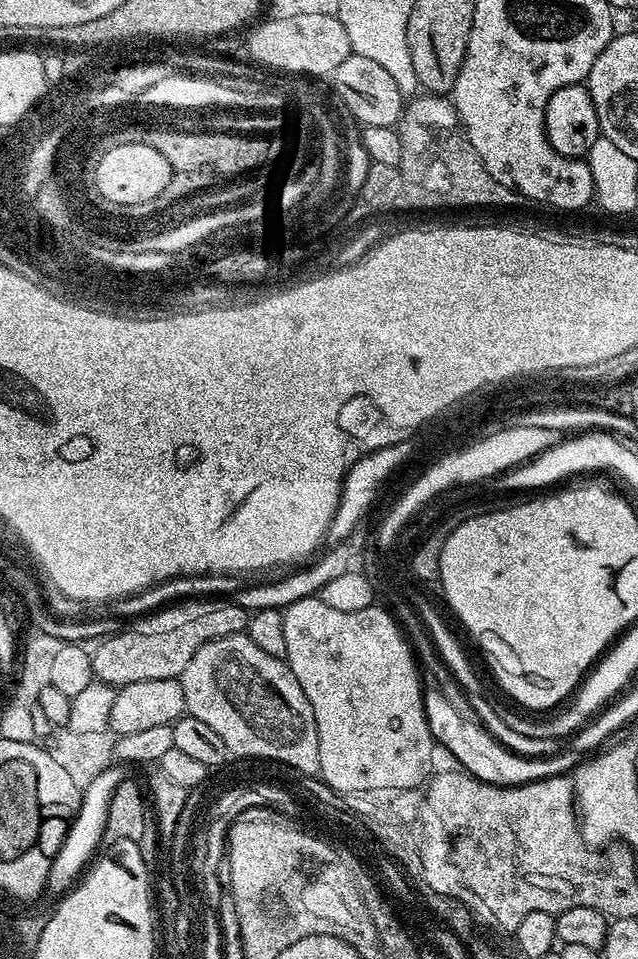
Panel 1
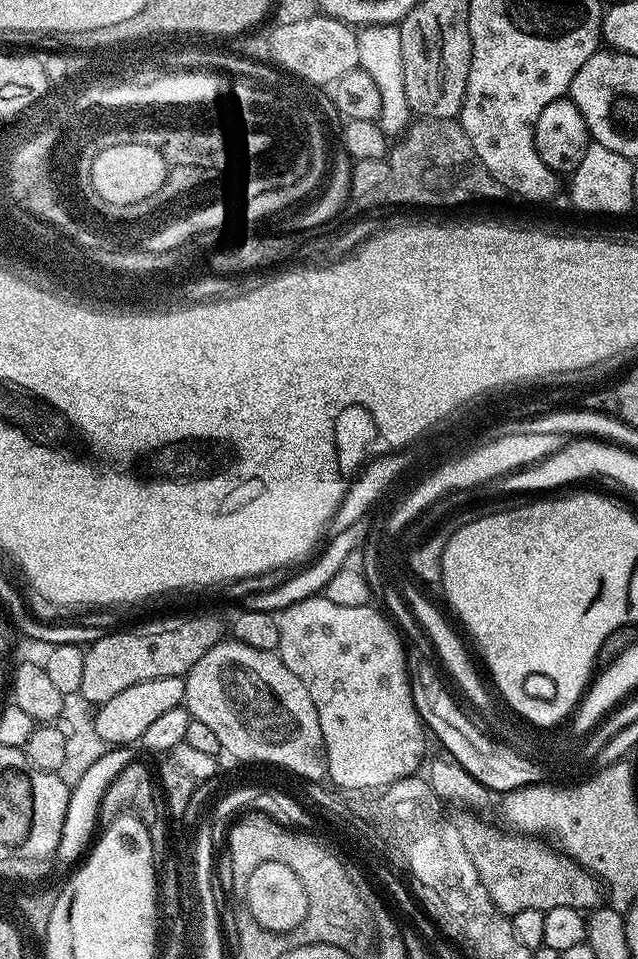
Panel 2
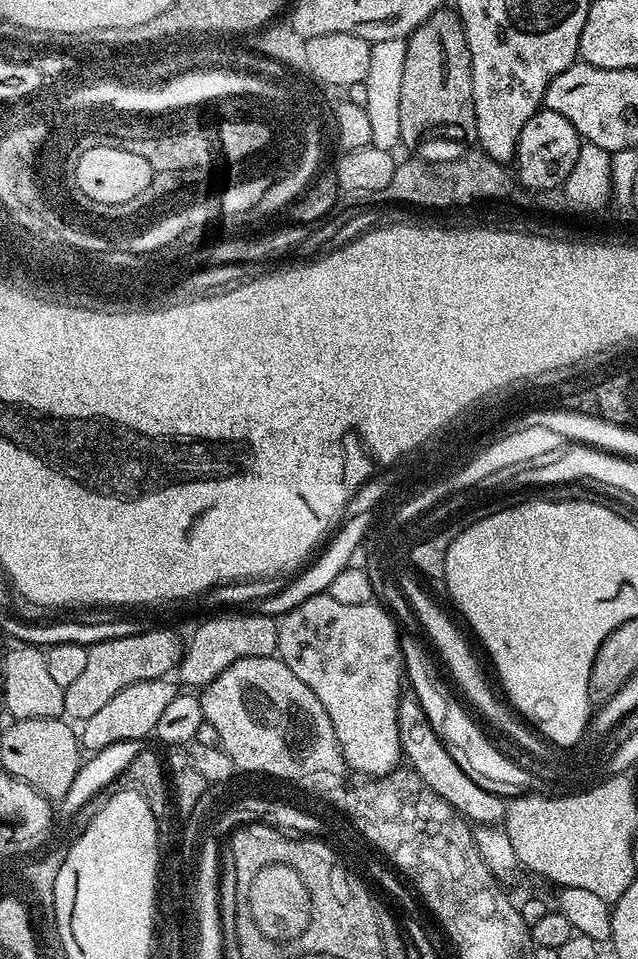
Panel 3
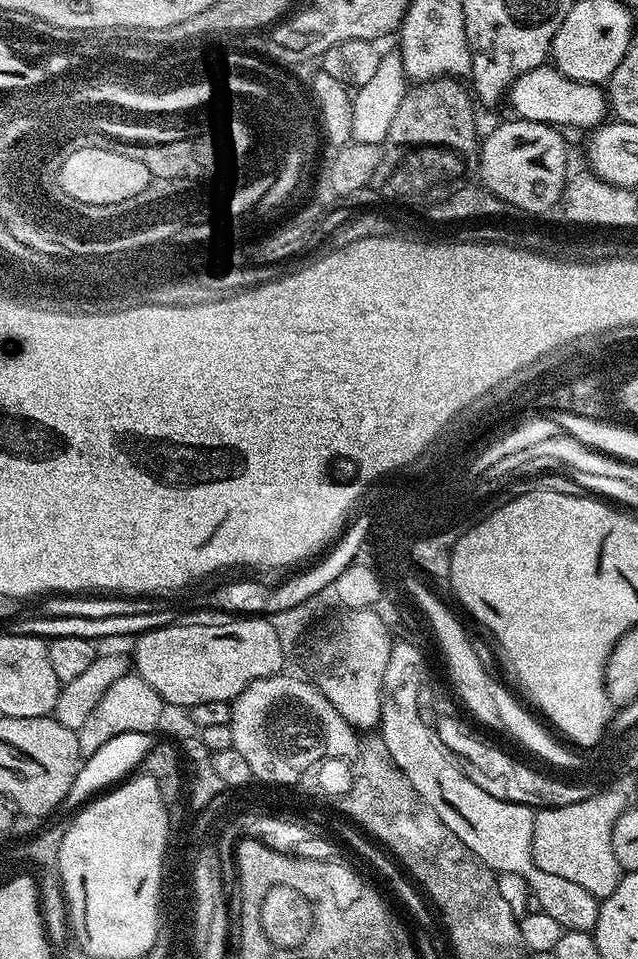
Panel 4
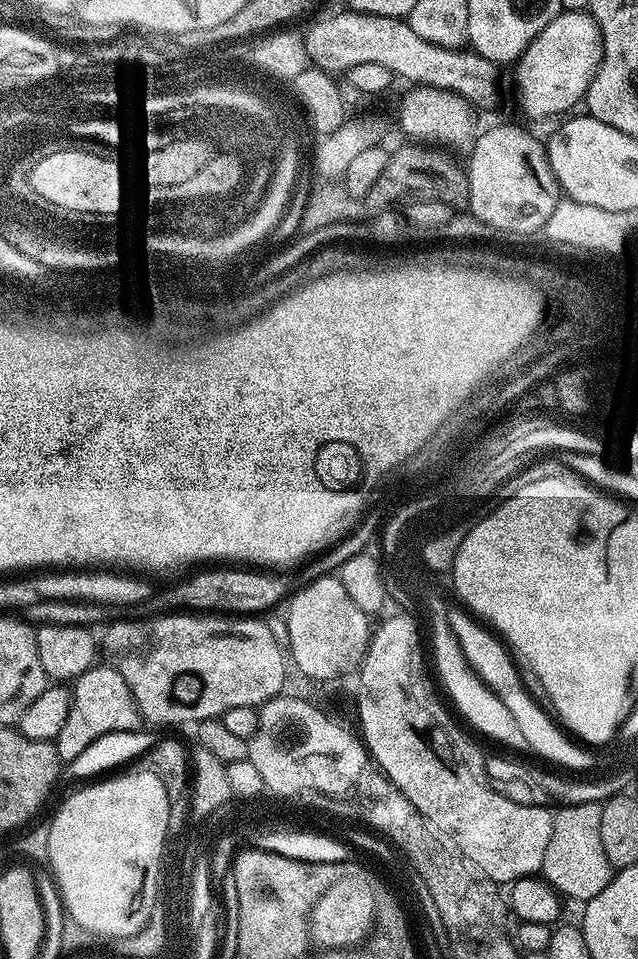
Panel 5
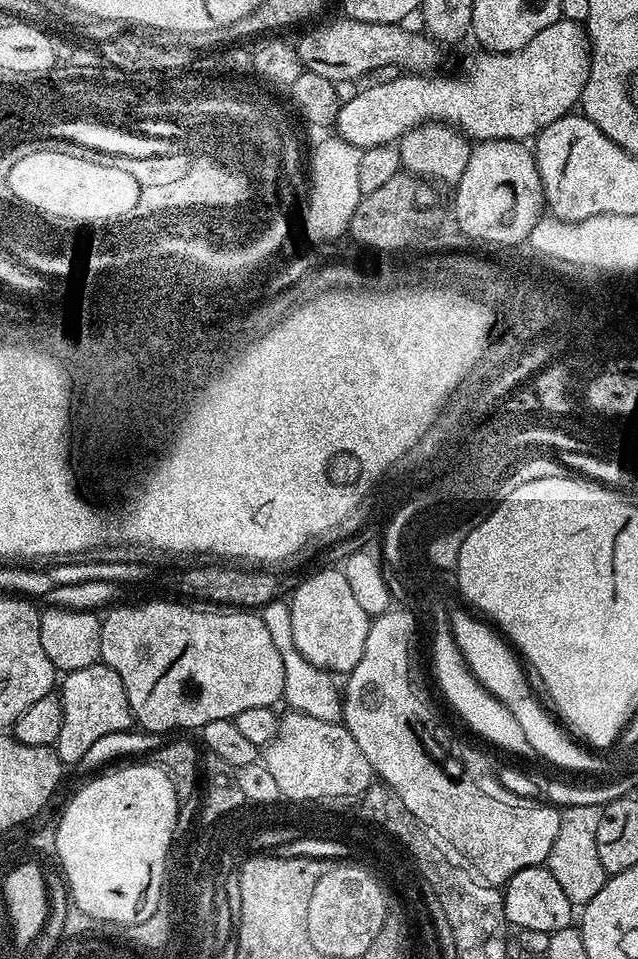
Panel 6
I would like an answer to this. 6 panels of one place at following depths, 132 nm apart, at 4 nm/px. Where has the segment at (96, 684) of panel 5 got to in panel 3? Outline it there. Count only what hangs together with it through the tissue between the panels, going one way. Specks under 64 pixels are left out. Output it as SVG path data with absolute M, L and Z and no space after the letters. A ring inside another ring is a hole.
M168 678L139 680L134 682L134 686L126 686L126 690L118 690L118 694L114 694L106 706L101 706L92 717L83 721L78 732L83 751L91 754L106 750L106 746L114 746L114 742L147 741L147 736L151 737L156 731L158 718L166 714L166 706L170 706L170 702L177 698L178 689L170 681Z

